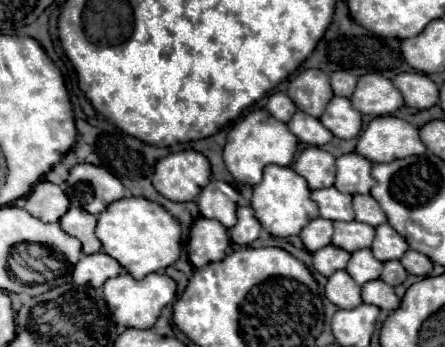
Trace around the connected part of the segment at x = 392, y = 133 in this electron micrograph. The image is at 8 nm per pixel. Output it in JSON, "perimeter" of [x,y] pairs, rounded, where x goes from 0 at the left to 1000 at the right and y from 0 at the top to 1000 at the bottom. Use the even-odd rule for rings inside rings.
{"perimeter":[[[890,334],[836,340],[809,386],[800,438],[836,473],[876,467],[930,444],[953,444],[957,421],[939,392],[939,369]]]}

